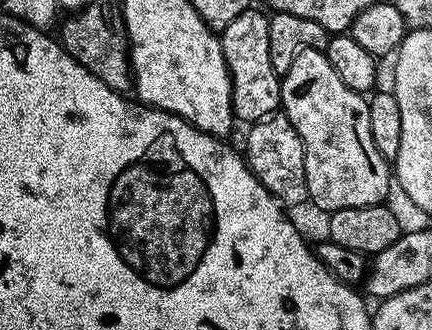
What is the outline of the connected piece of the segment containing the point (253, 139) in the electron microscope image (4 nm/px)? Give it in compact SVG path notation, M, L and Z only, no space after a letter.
M274 113L266 119L258 119L246 131L249 132L245 135L243 158L253 176L286 208L292 209L296 203L304 204L309 197L305 150L299 133L295 133L295 125L291 125L284 113Z

